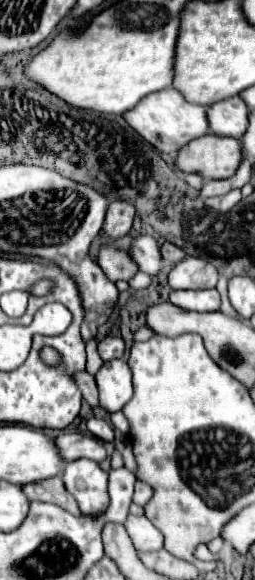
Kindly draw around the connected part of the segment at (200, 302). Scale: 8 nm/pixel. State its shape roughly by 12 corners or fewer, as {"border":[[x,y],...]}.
{"border":[[174,290],[174,306],[194,312],[216,312],[220,296],[210,290]]}

